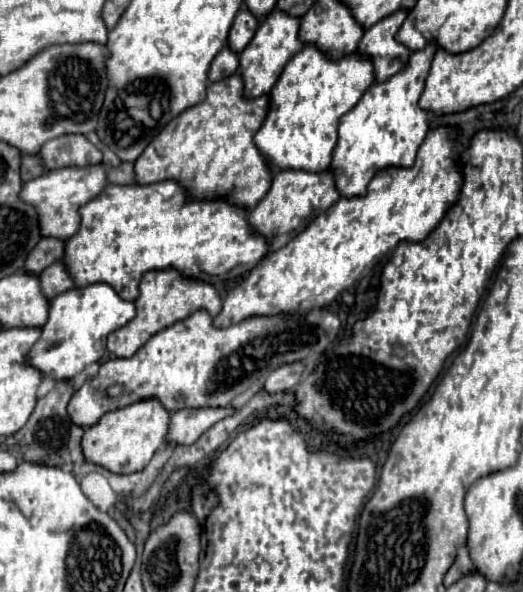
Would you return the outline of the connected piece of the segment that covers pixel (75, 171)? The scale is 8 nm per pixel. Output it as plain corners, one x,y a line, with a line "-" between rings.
87,166
87,168
59,168
45,172
31,182
25,182
21,188
21,200
33,204
37,208
37,216
41,220
41,236
43,238
59,238
67,240
79,230
79,208
89,202
91,198
99,196
101,190
107,186
107,172
105,166

